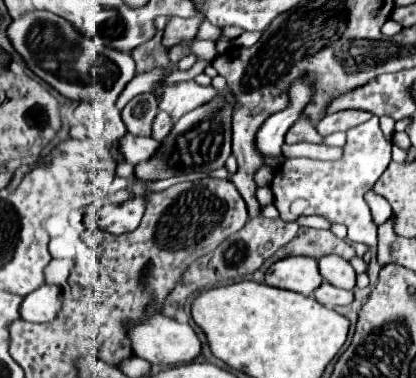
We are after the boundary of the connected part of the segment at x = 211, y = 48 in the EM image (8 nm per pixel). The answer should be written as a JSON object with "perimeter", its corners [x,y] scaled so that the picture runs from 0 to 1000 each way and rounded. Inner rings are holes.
{"perimeter":[[[466,103],[459,116],[459,132],[478,153],[510,161],[524,148],[519,114],[505,106],[471,106]]]}

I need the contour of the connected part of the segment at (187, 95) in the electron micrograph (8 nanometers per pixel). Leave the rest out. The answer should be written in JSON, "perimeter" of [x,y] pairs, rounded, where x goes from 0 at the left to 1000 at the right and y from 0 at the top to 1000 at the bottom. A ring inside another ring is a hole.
{"perimeter":[[[430,217],[397,233],[382,265],[382,286],[401,296],[416,312],[416,323],[425,323],[450,296],[498,275],[502,265],[517,265],[522,254],[531,254],[531,243],[517,238],[512,228],[478,228],[469,217]]]}

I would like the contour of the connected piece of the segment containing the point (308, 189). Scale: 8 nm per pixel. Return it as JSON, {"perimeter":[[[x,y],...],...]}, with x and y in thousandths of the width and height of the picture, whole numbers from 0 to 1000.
{"perimeter":[[[897,307],[877,328],[844,339],[834,349],[834,381],[825,397],[825,418],[805,429],[772,429],[743,418],[685,423],[651,481],[661,545],[675,577],[690,587],[709,587],[719,571],[767,566],[791,587],[829,593],[839,603],[839,635],[873,640],[901,656],[906,598],[897,587],[882,534],[873,529],[873,513],[897,497],[897,487],[940,429],[935,376],[921,365],[921,349],[911,339],[911,307]]]}

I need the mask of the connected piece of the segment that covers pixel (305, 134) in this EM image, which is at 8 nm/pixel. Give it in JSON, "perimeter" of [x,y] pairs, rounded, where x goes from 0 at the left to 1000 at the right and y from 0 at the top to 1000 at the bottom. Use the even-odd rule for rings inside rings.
{"perimeter":[[[719,312],[690,349],[685,360],[690,381],[709,381],[709,376],[757,376],[772,381],[776,365],[762,354],[762,344],[752,339],[752,328],[743,328],[738,312]]]}

